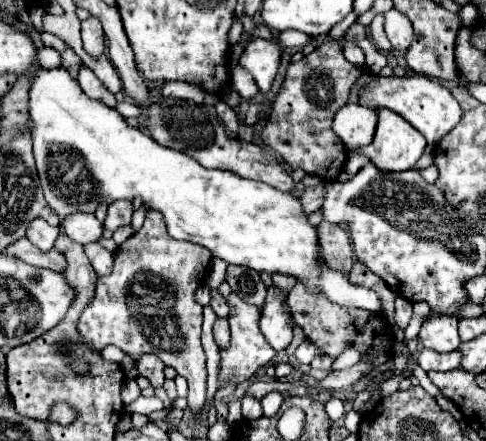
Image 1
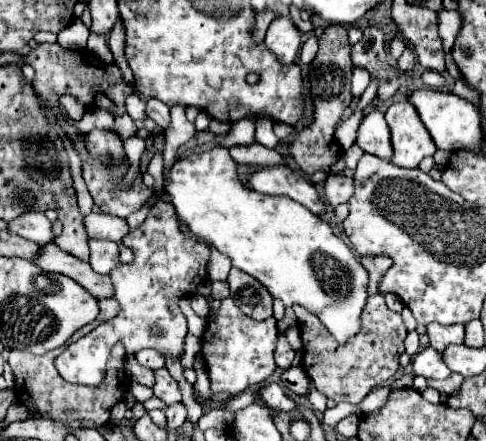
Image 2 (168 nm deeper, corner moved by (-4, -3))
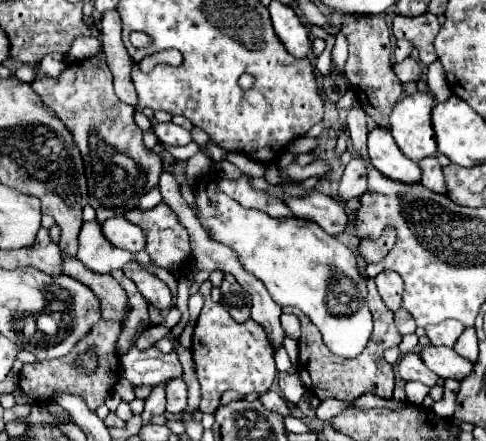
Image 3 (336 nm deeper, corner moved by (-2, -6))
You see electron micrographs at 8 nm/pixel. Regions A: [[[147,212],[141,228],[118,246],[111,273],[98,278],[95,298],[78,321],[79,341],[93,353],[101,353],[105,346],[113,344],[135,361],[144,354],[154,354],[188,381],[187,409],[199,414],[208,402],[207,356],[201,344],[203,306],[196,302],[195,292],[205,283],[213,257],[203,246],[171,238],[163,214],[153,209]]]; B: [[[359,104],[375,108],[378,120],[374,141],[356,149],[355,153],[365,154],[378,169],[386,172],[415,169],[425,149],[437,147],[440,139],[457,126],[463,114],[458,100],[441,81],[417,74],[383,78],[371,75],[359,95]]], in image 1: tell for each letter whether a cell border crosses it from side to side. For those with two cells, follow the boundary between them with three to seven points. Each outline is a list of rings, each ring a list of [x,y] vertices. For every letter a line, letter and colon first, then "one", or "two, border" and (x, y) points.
A: one
B: two, border (377, 110), (380, 107), (388, 107), (396, 111), (423, 135), (428, 147)

